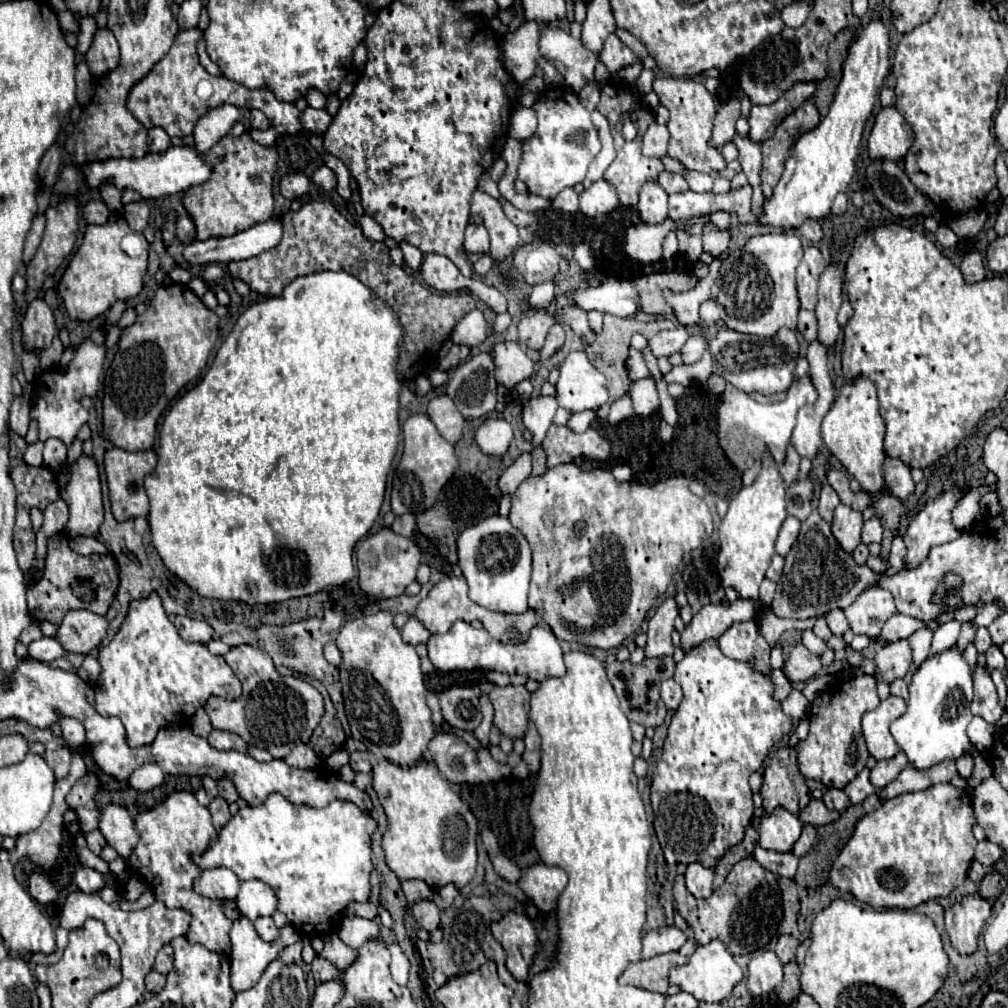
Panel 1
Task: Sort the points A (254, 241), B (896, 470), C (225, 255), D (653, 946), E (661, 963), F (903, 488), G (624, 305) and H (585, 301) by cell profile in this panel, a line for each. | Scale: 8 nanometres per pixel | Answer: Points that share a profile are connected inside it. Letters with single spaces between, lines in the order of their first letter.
A C
B F
D
E
G H

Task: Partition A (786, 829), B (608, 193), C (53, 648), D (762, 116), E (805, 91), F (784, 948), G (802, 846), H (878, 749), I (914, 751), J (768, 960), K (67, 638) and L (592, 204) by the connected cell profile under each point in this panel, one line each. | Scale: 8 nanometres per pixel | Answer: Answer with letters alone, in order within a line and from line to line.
A
B L
C
D E
F
G
H
I
J
K

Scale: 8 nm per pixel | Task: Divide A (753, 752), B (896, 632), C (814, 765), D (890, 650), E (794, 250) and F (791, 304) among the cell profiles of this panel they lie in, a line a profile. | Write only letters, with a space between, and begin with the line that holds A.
A
B
C
D
E F

